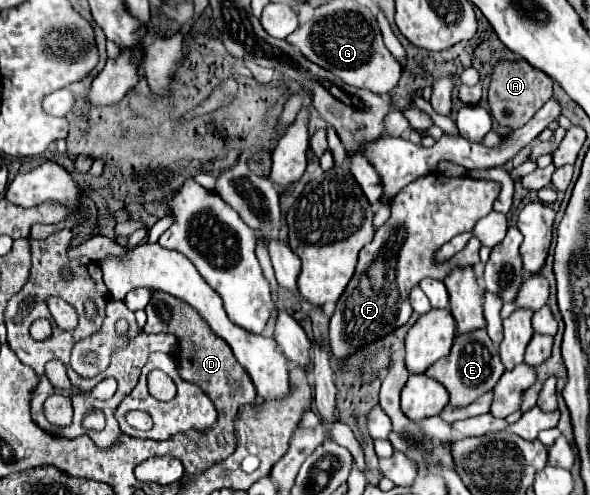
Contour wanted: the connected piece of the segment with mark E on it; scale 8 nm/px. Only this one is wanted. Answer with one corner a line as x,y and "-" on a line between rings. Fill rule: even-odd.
486,329
458,333
456,339
454,339
450,355
438,359
434,365
430,365
426,369
426,375
440,381
448,389
450,405
454,405
454,407
470,405
480,395
492,391
494,383
498,383
502,373
504,373
504,365
500,361
500,355
498,355
494,343
490,343
490,337
486,335

